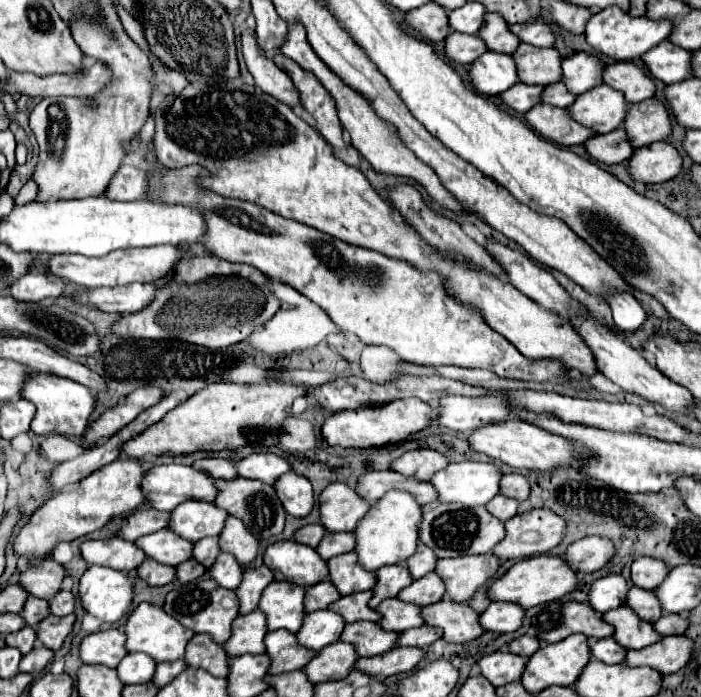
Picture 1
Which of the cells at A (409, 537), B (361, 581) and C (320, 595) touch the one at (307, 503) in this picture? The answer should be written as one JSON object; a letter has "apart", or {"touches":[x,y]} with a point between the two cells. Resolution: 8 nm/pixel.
{"A":"apart","B":"apart","C":"apart"}

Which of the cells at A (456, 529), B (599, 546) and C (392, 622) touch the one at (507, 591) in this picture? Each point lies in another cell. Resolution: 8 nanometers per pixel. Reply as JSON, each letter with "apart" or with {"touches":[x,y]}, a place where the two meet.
{"A":"apart","B":{"touches":[569,566]},"C":"apart"}

